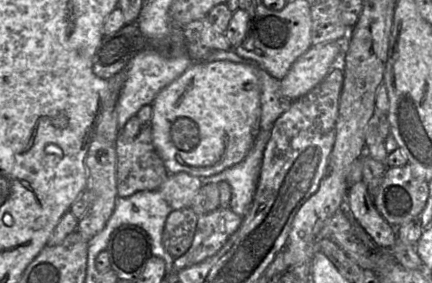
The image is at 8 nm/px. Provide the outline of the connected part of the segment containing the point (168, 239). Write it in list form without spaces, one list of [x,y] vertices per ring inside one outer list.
[[[192,208],[173,210],[163,230],[163,245],[174,257],[180,257],[190,248],[196,232],[198,215]]]

